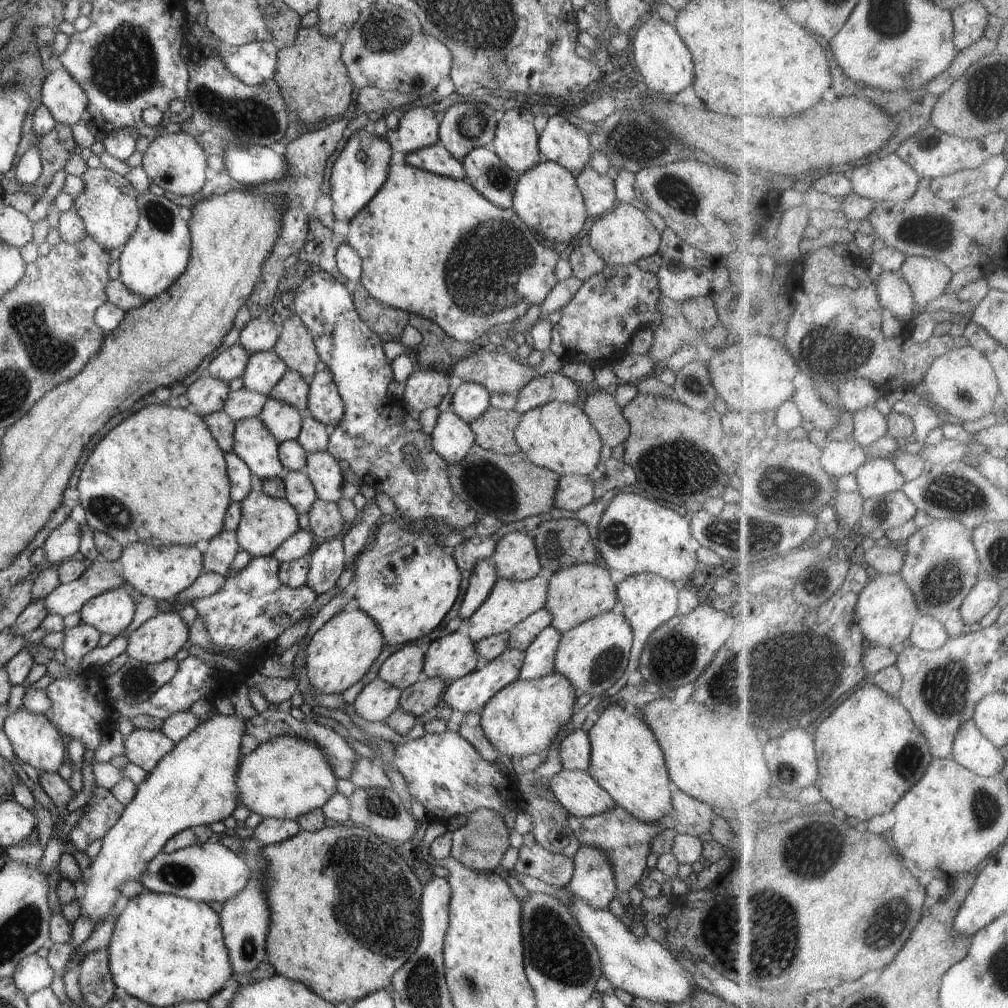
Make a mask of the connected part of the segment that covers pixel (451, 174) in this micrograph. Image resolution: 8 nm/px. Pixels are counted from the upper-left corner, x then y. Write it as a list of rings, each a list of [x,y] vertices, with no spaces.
[[[440,142],[406,154],[405,162],[414,168],[454,180],[463,180],[465,176],[461,161],[452,156]]]

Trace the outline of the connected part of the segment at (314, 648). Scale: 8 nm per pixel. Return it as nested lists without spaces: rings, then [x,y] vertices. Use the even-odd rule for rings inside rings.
[[[343,609],[337,612],[320,628],[307,645],[306,650],[306,674],[314,691],[319,694],[342,694],[356,682],[359,682],[368,672],[380,652],[384,650],[386,643],[382,638],[382,633],[378,630],[376,622],[360,609],[348,610]]]

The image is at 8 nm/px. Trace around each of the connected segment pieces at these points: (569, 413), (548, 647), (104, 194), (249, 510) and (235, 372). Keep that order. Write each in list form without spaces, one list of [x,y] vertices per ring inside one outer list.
[[[553,401],[526,412],[514,432],[516,443],[523,454],[538,467],[563,475],[588,477],[601,462],[603,448],[598,432],[579,404]]]
[[[550,626],[528,646],[518,680],[538,679],[554,672],[561,636],[559,631]]]
[[[104,166],[96,169],[87,168],[80,178],[84,183],[84,188],[73,200],[73,208],[84,221],[87,235],[92,236],[106,250],[125,245],[134,234],[139,222],[136,189],[132,188],[132,184],[124,175],[106,169]]]
[[[254,491],[241,500],[242,516],[236,528],[236,540],[241,550],[246,550],[252,557],[270,556],[274,554],[284,540],[288,540],[300,526],[296,509],[285,498],[274,498],[263,491]]]
[[[236,342],[234,346],[226,348],[209,363],[208,374],[212,378],[218,378],[218,380],[228,383],[234,378],[241,378],[250,355],[248,350]]]

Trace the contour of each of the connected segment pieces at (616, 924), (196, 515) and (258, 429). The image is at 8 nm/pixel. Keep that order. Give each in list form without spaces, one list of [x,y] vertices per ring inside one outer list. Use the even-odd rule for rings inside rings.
[[[572,892],[569,893],[570,902],[566,903],[563,900],[562,902],[568,908],[568,912],[576,918],[582,932],[596,947],[600,957],[601,974],[610,980],[614,990],[622,989],[631,994],[633,998],[647,998],[650,1002],[660,1004],[678,1004],[692,996],[692,990],[696,988],[696,985],[690,981],[684,966],[672,956],[666,946],[662,946],[652,937],[636,936],[610,910],[594,908],[586,900],[574,896]]]
[[[152,404],[128,416],[98,442],[82,464],[77,489],[80,492],[77,503],[84,508],[91,530],[108,534],[123,547],[132,542],[194,547],[196,542],[209,541],[224,530],[224,516],[232,502],[225,452],[210,434],[204,419],[183,407]]]
[[[258,416],[235,423],[232,450],[260,479],[282,477],[286,472],[278,456],[278,446],[278,440]]]

